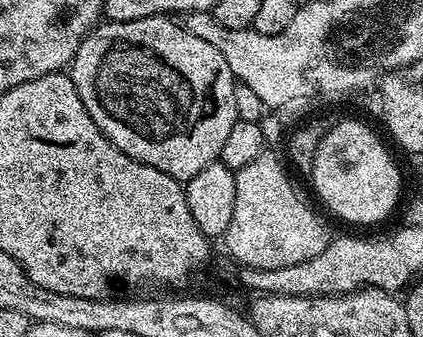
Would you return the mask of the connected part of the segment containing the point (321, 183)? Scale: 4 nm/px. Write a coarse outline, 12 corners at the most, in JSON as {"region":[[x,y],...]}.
{"region":[[355,119],[335,121],[309,180],[347,223],[399,203],[399,167]]}

